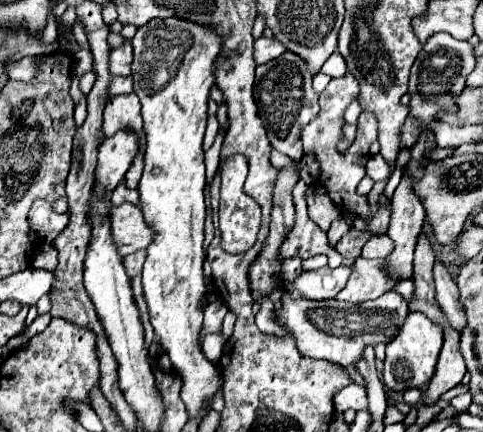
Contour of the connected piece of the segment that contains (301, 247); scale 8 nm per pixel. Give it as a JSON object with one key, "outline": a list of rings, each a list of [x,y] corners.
{"outline":[[[298,180],[298,184],[292,190],[292,198],[294,198],[294,206],[296,206],[296,222],[280,246],[278,260],[286,260],[286,258],[294,258],[294,256],[310,258],[316,254],[324,254],[328,257],[331,268],[340,266],[343,261],[342,256],[330,248],[326,232],[320,230],[320,226],[316,226],[308,218],[306,182]]]}

